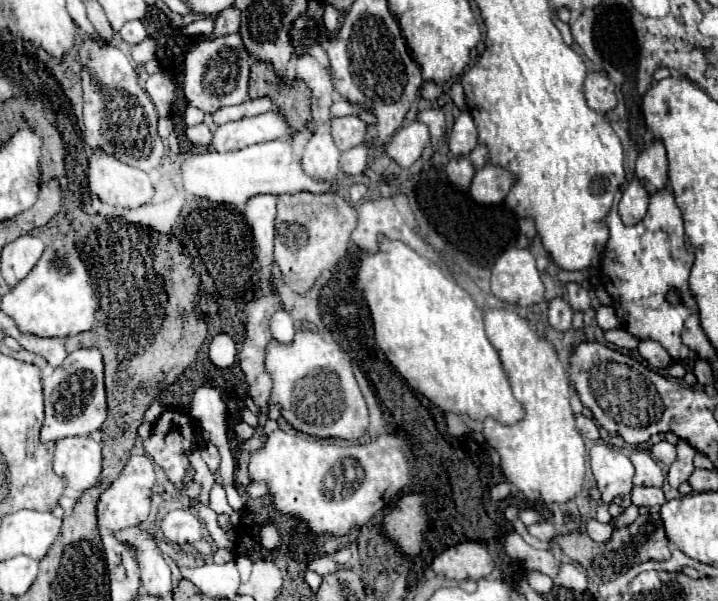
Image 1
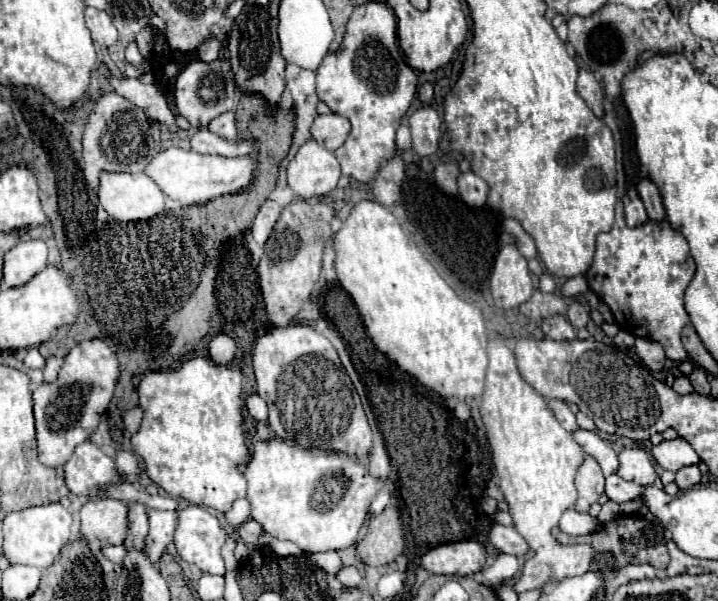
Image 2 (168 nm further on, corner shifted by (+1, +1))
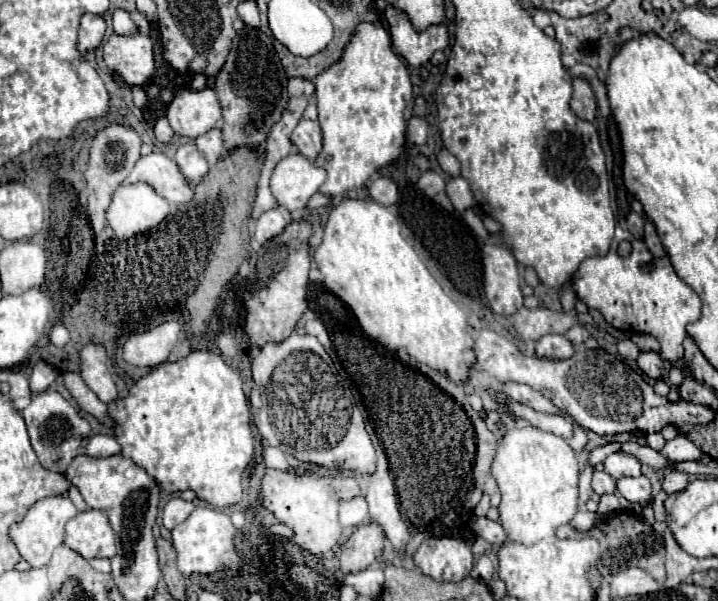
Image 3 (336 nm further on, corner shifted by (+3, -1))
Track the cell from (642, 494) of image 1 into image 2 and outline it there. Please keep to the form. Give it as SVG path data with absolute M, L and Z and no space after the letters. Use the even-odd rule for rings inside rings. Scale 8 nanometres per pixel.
M611 475L605 479L605 495L613 499L615 503L625 503L631 499L639 499L643 493L643 487L635 485L633 481L623 481L619 475Z

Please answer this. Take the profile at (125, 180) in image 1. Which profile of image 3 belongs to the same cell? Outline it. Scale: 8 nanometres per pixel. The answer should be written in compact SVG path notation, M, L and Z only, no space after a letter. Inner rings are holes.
M131 183L115 189L107 209L107 223L119 239L149 231L169 215L169 203L147 183Z

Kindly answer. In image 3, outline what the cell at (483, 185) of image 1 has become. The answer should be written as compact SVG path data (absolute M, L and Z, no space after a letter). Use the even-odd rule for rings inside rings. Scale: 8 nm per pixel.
M461 175L449 179L449 183L447 183L447 195L449 195L453 207L455 207L459 213L463 213L465 209L471 209L471 207L477 205L475 199L473 199L469 181L467 181L465 177L461 177Z

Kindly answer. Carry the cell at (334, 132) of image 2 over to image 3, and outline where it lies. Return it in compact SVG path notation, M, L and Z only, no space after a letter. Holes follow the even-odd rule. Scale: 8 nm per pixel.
M301 119L301 123L293 131L293 145L307 159L317 159L323 149L323 133L319 123L311 119Z

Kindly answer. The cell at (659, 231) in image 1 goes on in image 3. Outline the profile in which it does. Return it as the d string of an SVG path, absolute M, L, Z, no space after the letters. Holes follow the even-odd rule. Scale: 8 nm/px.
M617 227L615 239L607 255L589 257L573 275L573 287L581 301L601 311L605 321L615 329L627 333L649 333L661 343L661 359L677 363L683 359L683 339L687 337L687 323L701 315L699 295L675 273L671 261L653 261L655 257L641 239ZM621 241L629 241L633 251L627 257L617 253Z

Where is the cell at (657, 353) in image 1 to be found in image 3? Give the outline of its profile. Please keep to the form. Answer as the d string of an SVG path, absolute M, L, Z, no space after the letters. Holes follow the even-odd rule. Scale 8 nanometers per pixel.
M641 351L637 365L649 379L661 379L663 376L663 361L655 351Z

